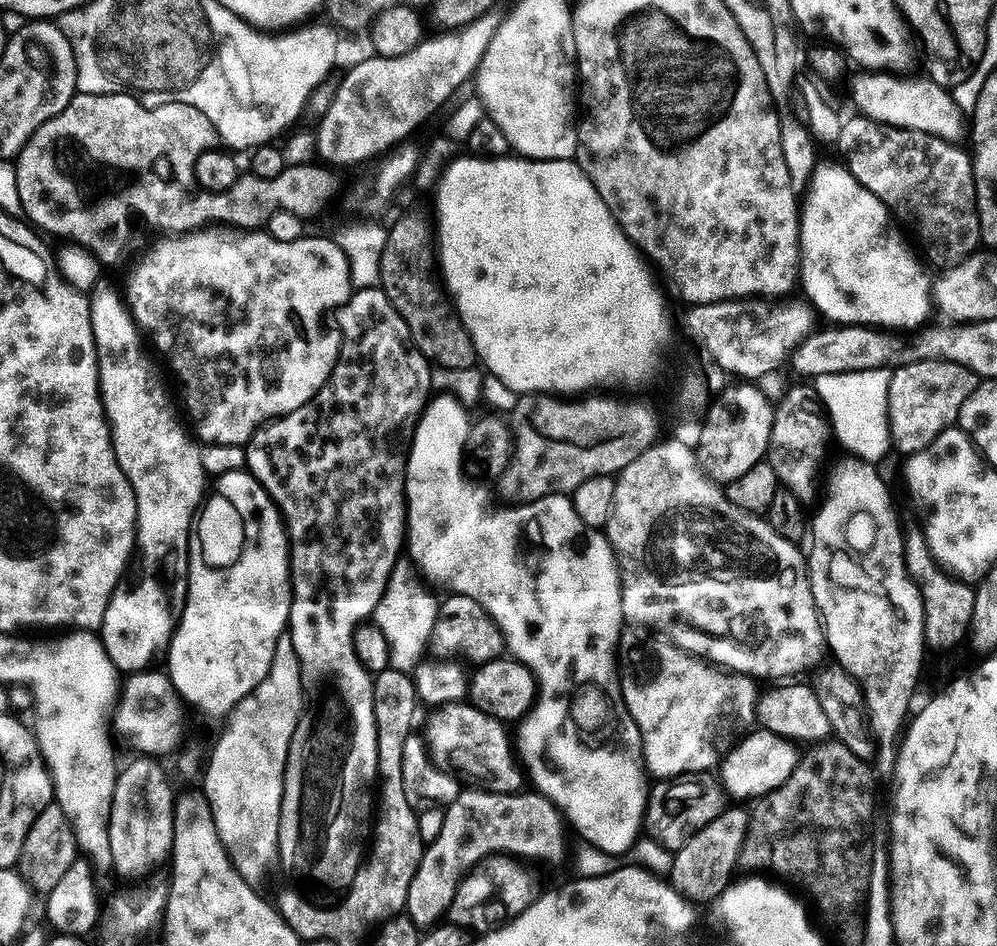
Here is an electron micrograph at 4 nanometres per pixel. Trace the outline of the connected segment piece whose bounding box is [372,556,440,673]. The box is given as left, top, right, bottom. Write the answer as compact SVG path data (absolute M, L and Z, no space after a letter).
M401 556L388 576L383 596L372 615L389 646L389 667L407 673L415 671L423 659L422 652L427 649L433 626L439 619L440 605L438 600L428 596L427 587L422 582L421 585L416 580L410 580L411 576L412 564L406 556Z

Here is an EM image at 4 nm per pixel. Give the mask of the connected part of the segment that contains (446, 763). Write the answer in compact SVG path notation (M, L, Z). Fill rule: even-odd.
M470 702L441 704L429 712L432 713L428 716L428 725L422 731L422 739L428 755L439 768L461 777L480 780L479 787L490 792L515 794L521 791L522 770L510 749L510 740L504 734L505 725L501 721L487 716Z

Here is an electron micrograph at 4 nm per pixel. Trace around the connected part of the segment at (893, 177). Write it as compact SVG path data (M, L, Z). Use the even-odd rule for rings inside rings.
M855 114L841 123L835 147L844 155L842 160L848 173L882 201L909 233L912 231L920 239L934 263L956 264L981 247L972 157L960 149L959 143L918 130L879 124Z

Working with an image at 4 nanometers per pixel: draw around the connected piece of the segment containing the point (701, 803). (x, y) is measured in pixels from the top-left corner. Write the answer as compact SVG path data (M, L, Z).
M688 774L679 778L660 778L651 785L648 793L648 805L644 807L643 831L673 854L682 846L686 846L686 842L694 834L698 834L698 830L702 830L710 822L714 822L714 818L718 818L718 814L723 812L726 807L726 794L719 779L700 779L704 778L693 778Z

